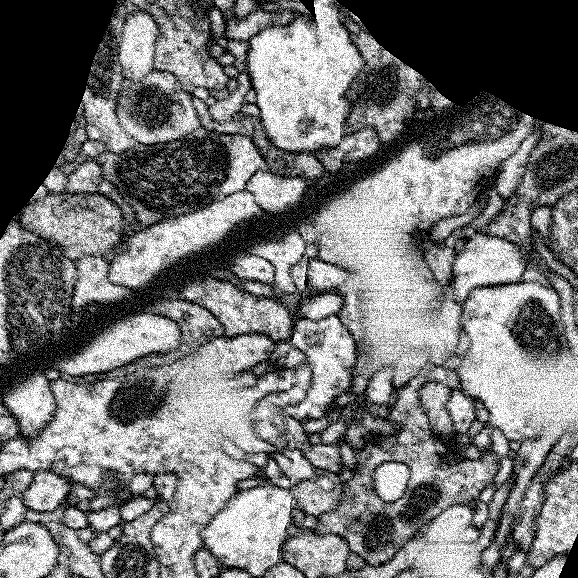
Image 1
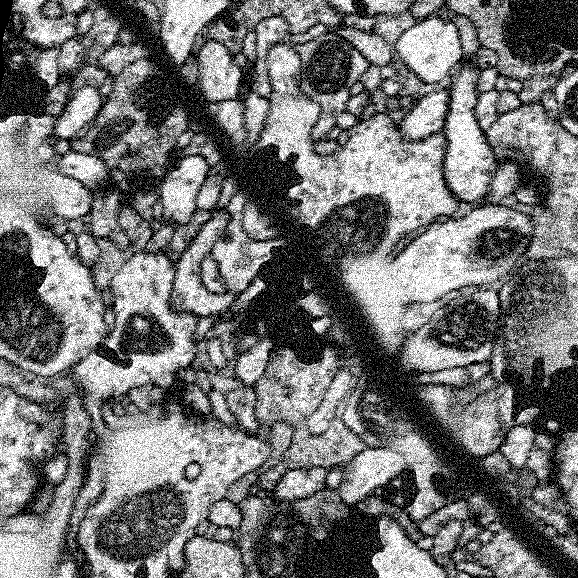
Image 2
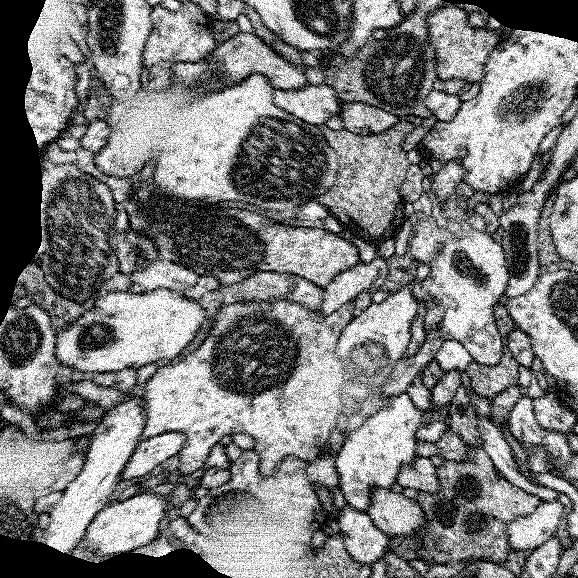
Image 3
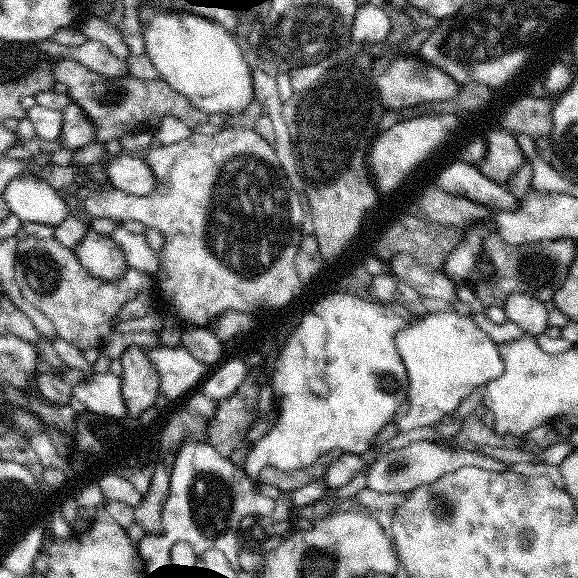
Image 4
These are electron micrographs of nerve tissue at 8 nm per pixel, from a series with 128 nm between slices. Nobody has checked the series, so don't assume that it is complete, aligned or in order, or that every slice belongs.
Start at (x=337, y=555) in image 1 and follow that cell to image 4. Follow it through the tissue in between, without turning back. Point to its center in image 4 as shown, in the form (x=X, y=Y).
(x=141, y=380)

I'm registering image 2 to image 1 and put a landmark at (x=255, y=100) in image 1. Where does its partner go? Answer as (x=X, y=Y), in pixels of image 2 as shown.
(x=417, y=549)

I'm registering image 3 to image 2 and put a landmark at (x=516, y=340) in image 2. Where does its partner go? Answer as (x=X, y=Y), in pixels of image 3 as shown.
(x=95, y=229)

